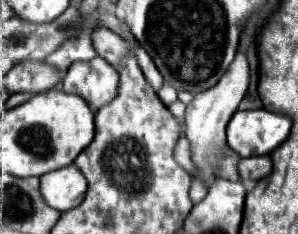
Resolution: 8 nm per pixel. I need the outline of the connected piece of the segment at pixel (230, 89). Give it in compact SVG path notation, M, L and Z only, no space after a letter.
M237 50L235 60L227 68L227 72L221 76L221 80L195 96L195 100L187 106L187 138L191 142L191 160L199 168L199 178L209 186L209 182L215 178L213 168L217 160L223 156L223 146L225 146L225 126L235 114L239 102L243 100L245 92L249 88L249 62L243 50Z

